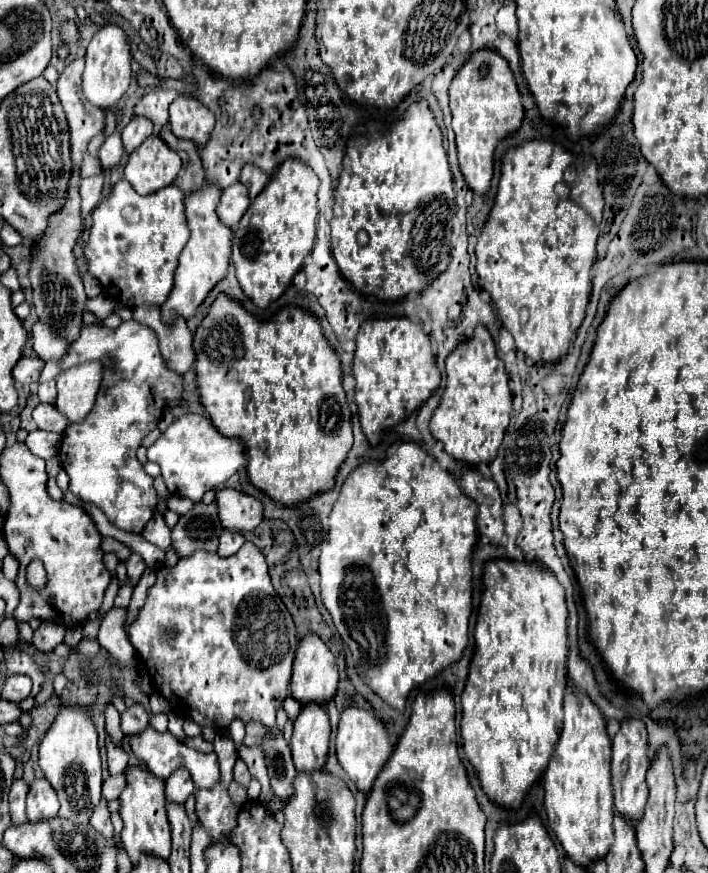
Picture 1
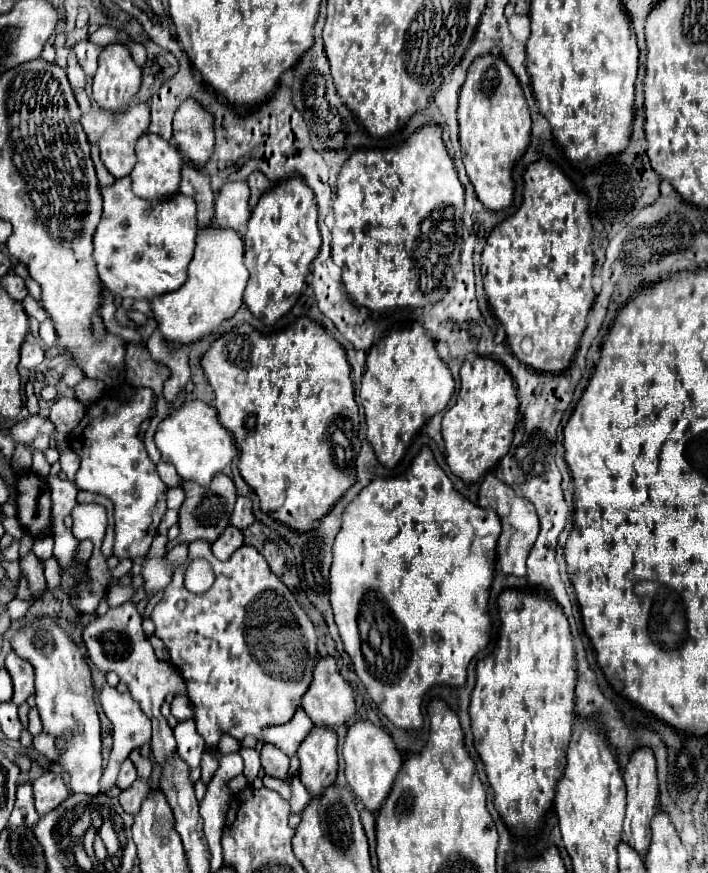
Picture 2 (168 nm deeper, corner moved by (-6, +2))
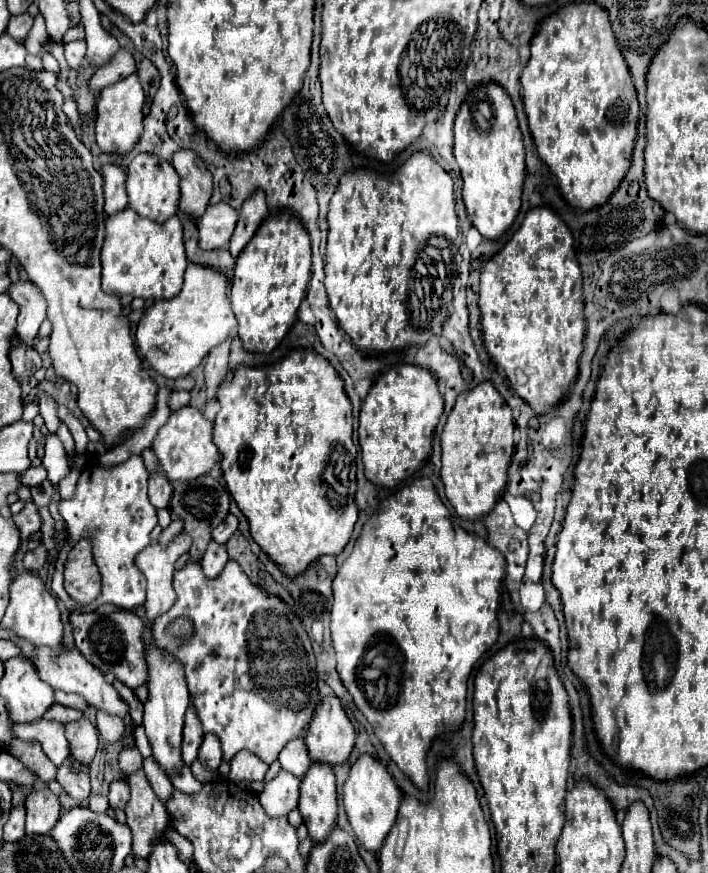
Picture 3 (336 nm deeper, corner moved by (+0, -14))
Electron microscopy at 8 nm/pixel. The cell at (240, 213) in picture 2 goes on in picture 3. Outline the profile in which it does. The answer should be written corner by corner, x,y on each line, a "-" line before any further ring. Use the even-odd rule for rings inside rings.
229,204
207,206
205,214
197,220
201,248
205,248
205,250
227,248
227,244
233,236
237,218
239,218
239,212

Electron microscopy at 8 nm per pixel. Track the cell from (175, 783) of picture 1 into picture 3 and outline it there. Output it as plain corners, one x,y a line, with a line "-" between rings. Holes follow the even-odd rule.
193,706
185,714
185,740
183,740
183,760
187,766
191,766
197,760
197,752
203,742
203,732
197,720
197,714

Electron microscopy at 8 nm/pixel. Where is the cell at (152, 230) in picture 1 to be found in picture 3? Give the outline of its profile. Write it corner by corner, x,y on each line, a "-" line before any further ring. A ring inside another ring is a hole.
125,208
105,220
105,240
101,248
103,290
111,296
131,296
143,300
173,298
183,288
183,272
187,266
183,226
179,216
171,216
165,224
141,218

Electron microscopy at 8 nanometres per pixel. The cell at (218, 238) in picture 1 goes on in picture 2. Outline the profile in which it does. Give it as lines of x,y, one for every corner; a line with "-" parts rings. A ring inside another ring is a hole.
205,228
197,232
195,254
189,262
189,278
175,292
167,296
155,296
151,300
151,310
155,314
157,328
165,342
175,348
197,344
207,336
213,336
215,330
229,318
233,318
243,304
241,296
247,284
249,272
243,266
243,240
235,230
225,228

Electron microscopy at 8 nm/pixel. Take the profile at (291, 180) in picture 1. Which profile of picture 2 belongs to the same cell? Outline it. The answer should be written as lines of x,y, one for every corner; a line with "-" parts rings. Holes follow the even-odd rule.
295,176
265,192
249,218
243,242
245,266
251,276
243,292
243,302
263,324
275,324
295,306
307,282
309,264
319,254
321,234
317,228
317,206
313,198
311,188

